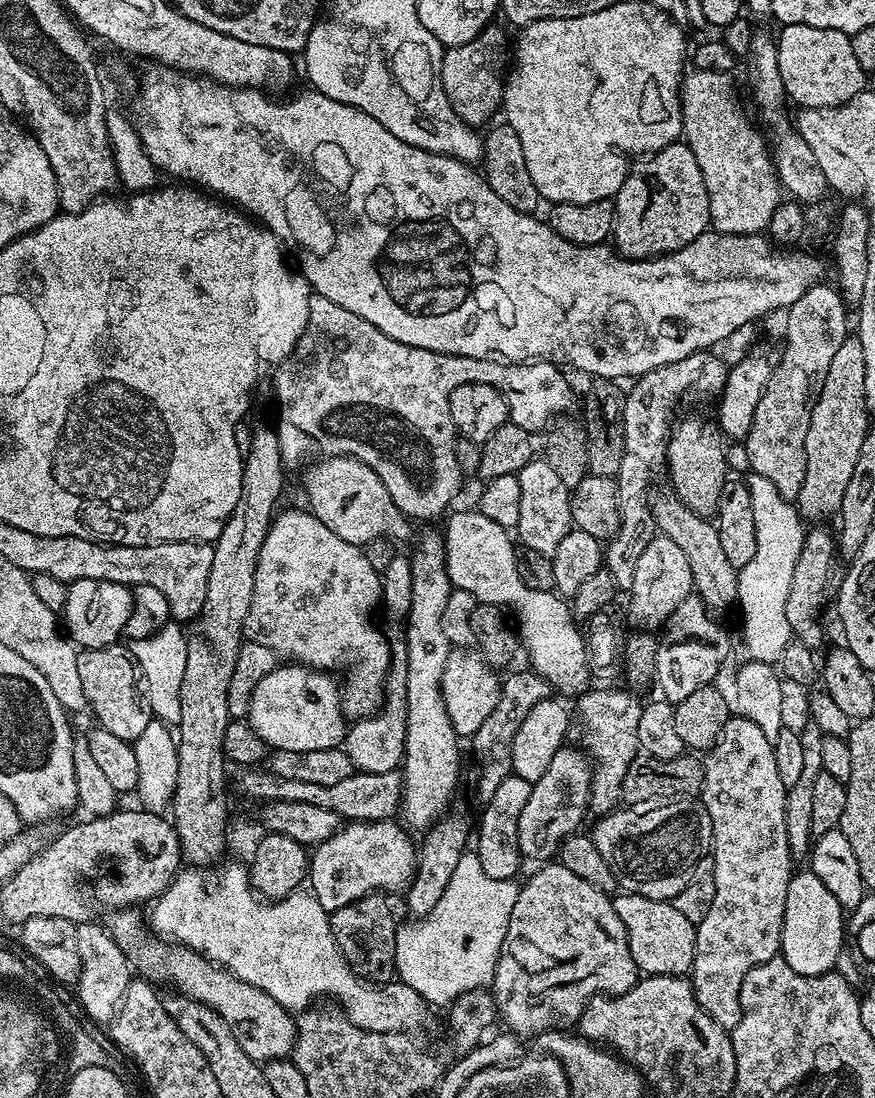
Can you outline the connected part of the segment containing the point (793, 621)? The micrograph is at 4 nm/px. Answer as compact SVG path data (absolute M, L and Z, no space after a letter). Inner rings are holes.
M812 526L805 531L802 550L798 550L798 562L794 566L794 574L790 578L790 594L786 597L786 622L790 622L795 639L802 641L807 648L819 649L824 640L824 628L816 619L824 608L824 595L828 592L828 575L832 572L832 556L837 555L838 549L833 533L827 532L824 526Z

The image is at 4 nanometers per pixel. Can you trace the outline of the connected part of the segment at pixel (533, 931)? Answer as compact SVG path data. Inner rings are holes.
M548 862L528 881L519 885L517 901L502 942L490 983L492 999L496 1002L499 1019L509 1033L521 1038L539 1037L550 1026L560 1026L563 1020L575 1021L584 1013L595 996L621 996L630 990L638 979L638 969L630 954L630 942L626 938L626 926L612 905L613 897L602 890L594 890L590 882L578 878L559 862Z

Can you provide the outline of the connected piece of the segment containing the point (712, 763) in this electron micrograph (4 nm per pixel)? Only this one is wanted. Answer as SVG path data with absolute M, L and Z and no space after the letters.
M732 714L716 744L706 752L702 763L704 765L702 803L706 814L710 814L710 822L712 823L710 855L714 862L714 902L710 905L706 918L702 918L702 922L696 925L696 953L694 954L690 979L694 994L698 998L698 1006L702 1006L702 1010L710 1018L714 1018L714 1022L718 1022L724 1028L731 1030L738 1026L738 1022L742 1018L742 1002L740 1001L742 978L746 978L746 974L750 974L750 970L754 966L758 966L767 960L773 960L780 952L782 918L786 910L786 890L790 886L794 875L794 867L792 868L794 857L790 850L790 842L786 836L786 794L788 790L782 786L782 778L778 775L778 765L774 763L772 742L766 738L766 734L762 734L762 730L758 730L758 726L754 726L754 722L750 722L750 718L742 718Z

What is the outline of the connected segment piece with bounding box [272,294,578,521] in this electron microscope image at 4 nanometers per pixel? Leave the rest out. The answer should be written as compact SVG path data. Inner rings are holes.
M315 294L310 298L310 314L306 318L306 330L302 330L302 338L298 338L292 353L280 361L275 372L276 377L272 380L272 388L276 391L276 421L274 421L274 427L280 454L284 459L285 465L289 469L298 467L300 463L303 465L305 463L304 455L311 448L317 448L320 454L324 456L353 456L356 460L366 462L366 466L370 466L370 470L374 470L374 474L378 474L378 478L382 478L382 486L386 486L386 490L390 490L390 498L394 498L398 510L402 510L404 515L413 521L432 520L435 516L440 515L443 517L449 511L448 503L460 492L462 477L460 475L460 467L458 466L458 458L454 458L454 446L458 439L458 433L454 426L454 418L450 414L450 406L448 405L450 394L454 394L454 390L458 386L466 386L467 384L494 386L494 390L502 393L504 401L508 403L508 414L511 423L522 426L522 430L533 434L539 433L539 428L551 416L554 416L553 418L559 417L559 412L568 412L575 404L576 407L578 404L578 396L572 393L572 388L568 385L567 378L560 373L563 371L557 365L547 360L505 362L499 358L466 358L458 354L442 354L434 350L411 348L394 338L390 338L386 334L382 334L382 330L378 330L378 326L366 322L366 318L358 318L358 314L350 314L350 310L345 310L343 306L330 302L330 298L322 298Z

